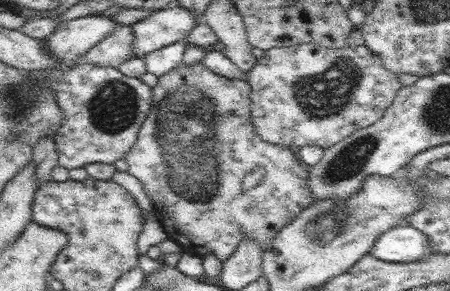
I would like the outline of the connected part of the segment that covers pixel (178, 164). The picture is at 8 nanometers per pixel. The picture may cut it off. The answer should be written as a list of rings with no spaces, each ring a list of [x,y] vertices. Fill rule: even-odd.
[[[202,61],[190,66],[182,63],[178,68],[174,68],[174,70],[160,76],[156,86],[152,87],[152,93],[154,94],[152,94],[150,112],[148,112],[142,126],[140,126],[138,139],[127,153],[125,160],[128,162],[128,174],[131,174],[134,179],[140,179],[143,183],[144,189],[153,203],[154,211],[170,239],[179,243],[184,248],[184,252],[201,258],[212,254],[218,257],[221,262],[227,260],[232,255],[232,252],[236,251],[236,248],[240,245],[240,240],[244,237],[256,239],[262,251],[272,251],[272,240],[274,240],[274,236],[278,231],[286,227],[300,211],[310,207],[314,201],[314,197],[310,193],[310,187],[308,187],[308,169],[310,167],[306,165],[306,162],[301,163],[301,160],[294,156],[288,146],[268,143],[256,132],[251,118],[252,91],[247,82],[236,82],[214,73],[210,68],[206,68],[206,64]]]

